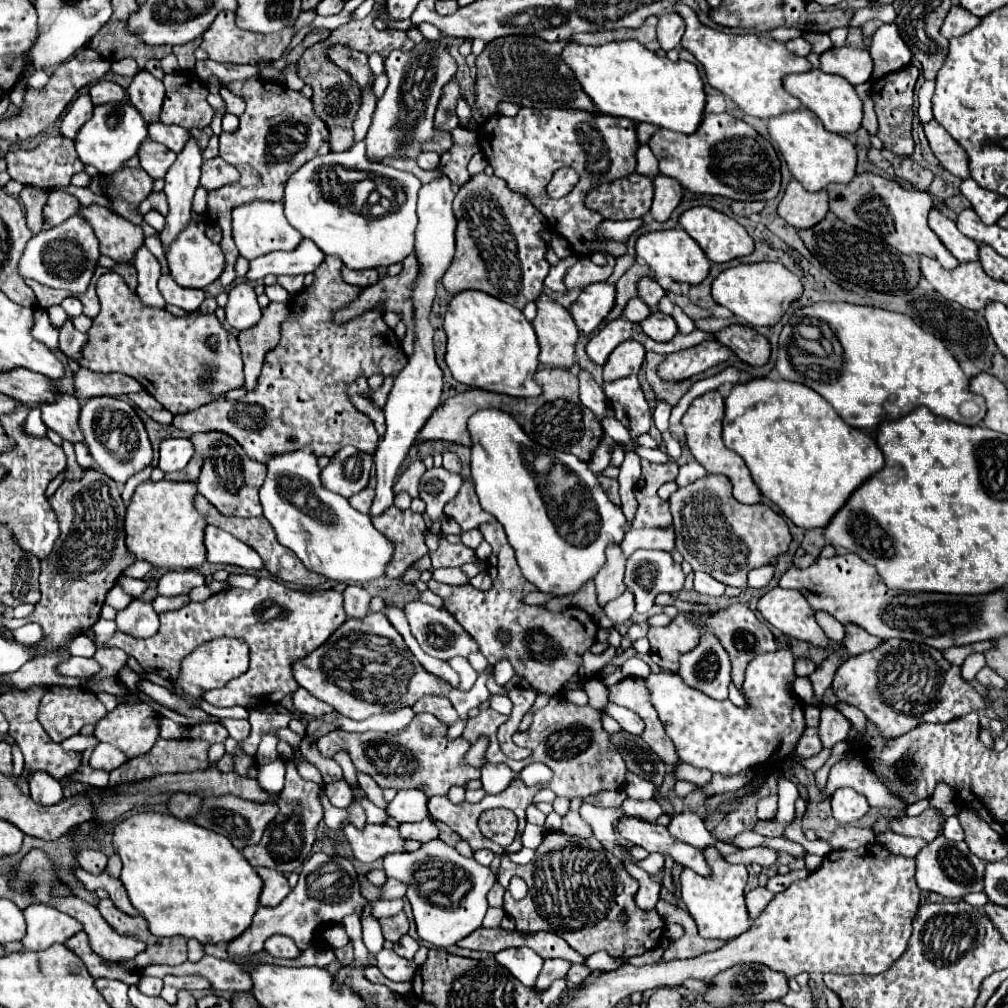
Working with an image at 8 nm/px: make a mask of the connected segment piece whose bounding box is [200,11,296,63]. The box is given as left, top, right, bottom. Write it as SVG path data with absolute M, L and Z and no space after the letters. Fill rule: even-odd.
M226 11L214 19L210 29L204 33L204 41L200 47L204 51L208 51L212 61L218 61L218 63L258 63L258 61L270 61L272 63L272 61L278 61L282 57L282 53L290 47L294 33L296 31L292 27L278 31L278 33L270 33L270 35L258 35L252 31L244 31L244 29L236 27L234 13Z

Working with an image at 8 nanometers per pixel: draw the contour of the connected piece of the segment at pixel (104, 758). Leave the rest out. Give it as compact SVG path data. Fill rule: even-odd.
M98 743L90 755L90 767L92 769L102 769L102 771L112 771L118 765L124 765L128 761L128 757L112 745L106 743Z

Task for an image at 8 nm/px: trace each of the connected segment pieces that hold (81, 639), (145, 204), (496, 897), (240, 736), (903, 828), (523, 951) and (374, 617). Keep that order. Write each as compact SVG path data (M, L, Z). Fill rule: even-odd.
M78 635L76 639L70 641L70 645L66 645L70 655L78 655L78 657L94 657L96 653L96 645L86 637L86 635Z
M152 193L148 199L142 201L140 205L140 211L142 213L148 213L148 211L158 211L162 215L168 215L168 201L166 201L166 195L164 193Z
M496 879L494 886L492 887L492 889L487 895L487 901L488 901L489 906L503 908L504 893L505 893L505 890L498 883L498 880Z
M222 719L222 725L228 729L230 737L236 741L244 741L250 733L250 723L248 721L238 721L238 719Z
M926 809L918 817L894 819L890 823L890 831L906 837L924 837L926 841L934 841L940 829L940 815L934 809Z
M520 947L520 949L504 949L496 953L496 961L506 967L520 983L526 987L534 987L534 981L542 969L544 959L538 957L532 949Z
M372 613L366 619L348 619L324 645L294 665L294 679L316 699L322 699L340 715L354 721L364 721L398 707L410 707L424 695L448 697L458 715L468 719L468 711L490 697L490 691L486 689L486 671L480 673L470 691L452 689L444 685L442 679L428 673L410 653L402 635L392 627L384 613ZM392 691L402 691L402 699L394 701Z

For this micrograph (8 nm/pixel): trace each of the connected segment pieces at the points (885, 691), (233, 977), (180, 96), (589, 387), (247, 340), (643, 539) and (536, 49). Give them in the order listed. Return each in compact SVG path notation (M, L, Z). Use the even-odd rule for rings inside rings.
M902 639L884 641L880 649L842 663L834 675L832 691L840 701L858 707L888 739L922 723L946 723L986 707L986 699L962 679L960 667L950 665L938 649Z
M202 957L198 963L182 963L178 967L164 967L164 965L152 965L142 971L142 975L152 975L152 977L166 977L166 975L202 975L210 979L212 987L218 991L252 991L252 981L250 981L250 971L244 967L230 963L230 961L220 961L216 957Z
M166 75L164 77L166 99L162 105L160 121L166 125L180 125L184 129L206 129L214 117L214 109L208 105L208 91L196 85L192 77Z
M580 369L580 373L578 373L578 381L580 381L580 401L588 409L592 409L598 419L604 419L604 415L608 411L608 401L606 401L602 387L584 369Z
M270 303L264 313L262 319L240 333L238 341L240 341L240 349L242 349L242 359L244 359L244 375L246 375L246 389L254 389L258 377L260 377L260 369L262 369L262 361L266 351L274 349L280 341L280 325L282 321L290 315L290 305L288 303Z
M630 529L622 541L622 551L630 557L636 549L674 551L674 529Z
M502 37L486 45L486 49L478 55L478 77L476 89L478 99L476 107L482 115L496 115L498 103L510 101L518 107L534 107L534 109L584 109L594 111L594 103L586 93L582 93L582 85L578 85L574 73L570 73L568 65L562 63L564 41L548 43L538 37Z

